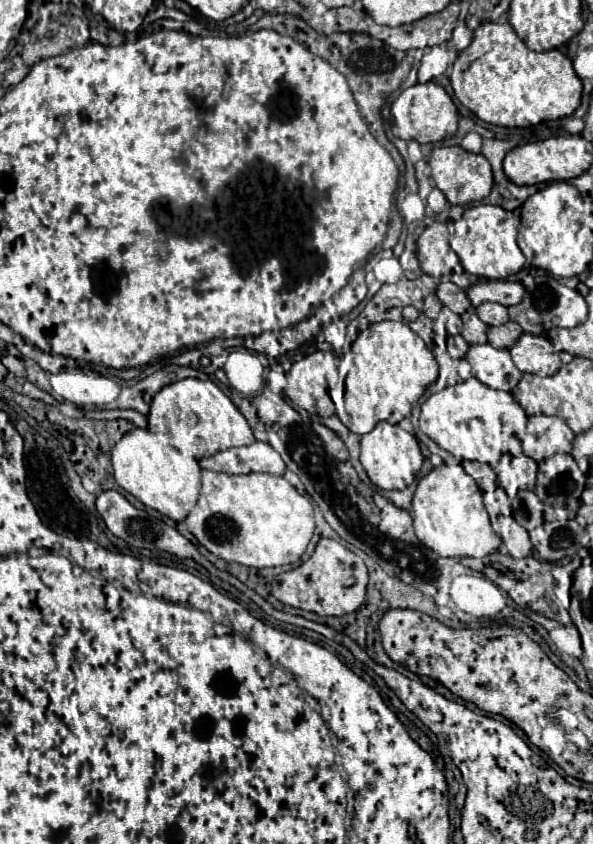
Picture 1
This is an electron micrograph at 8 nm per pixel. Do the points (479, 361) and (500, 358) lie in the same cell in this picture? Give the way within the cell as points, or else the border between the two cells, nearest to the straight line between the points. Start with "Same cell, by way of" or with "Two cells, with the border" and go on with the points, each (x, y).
Same cell, by way of (480, 362)

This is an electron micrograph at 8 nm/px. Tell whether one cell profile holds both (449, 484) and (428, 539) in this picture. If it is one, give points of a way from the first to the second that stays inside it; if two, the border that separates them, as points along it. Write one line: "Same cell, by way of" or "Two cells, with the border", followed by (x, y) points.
Same cell, by way of (443, 494), (439, 530)

